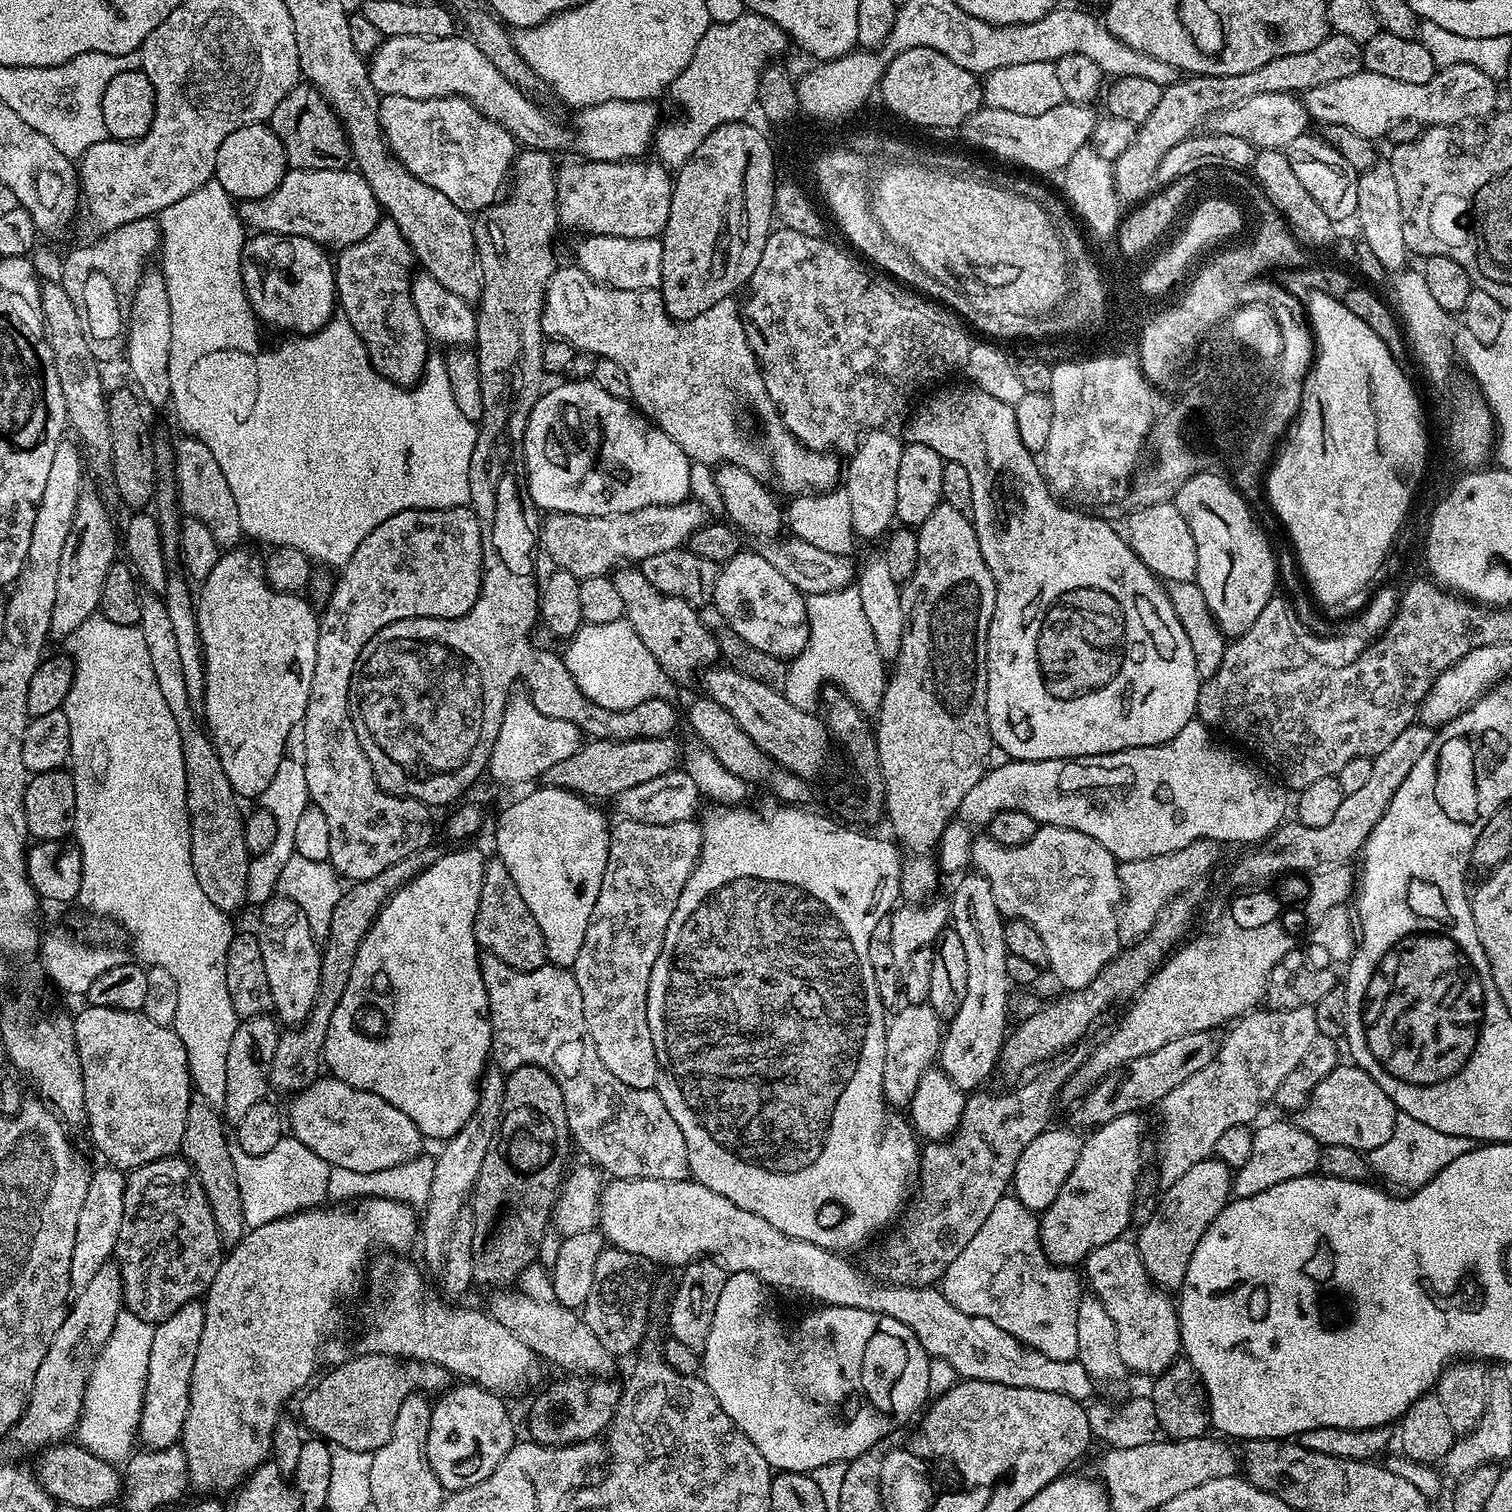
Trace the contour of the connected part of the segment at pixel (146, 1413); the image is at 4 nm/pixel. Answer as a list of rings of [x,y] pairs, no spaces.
[[[191,1300],[154,1327],[154,1343],[150,1345],[150,1366],[146,1370],[146,1390],[138,1431],[139,1443],[145,1449],[170,1448],[180,1439],[188,1413],[190,1374],[194,1370],[198,1342],[202,1342],[203,1321],[203,1303]]]

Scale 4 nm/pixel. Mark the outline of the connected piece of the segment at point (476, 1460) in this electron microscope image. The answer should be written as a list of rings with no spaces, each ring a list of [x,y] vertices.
[[[473,1382],[461,1383],[461,1388],[449,1387],[432,1404],[430,1430],[426,1438],[426,1454],[438,1482],[449,1493],[474,1486],[490,1474],[506,1458],[512,1448],[512,1420],[501,1397]]]

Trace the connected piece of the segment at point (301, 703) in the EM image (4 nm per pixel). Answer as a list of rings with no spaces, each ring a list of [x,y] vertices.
[[[244,546],[227,549],[214,562],[214,570],[199,585],[198,599],[196,602],[196,625],[200,631],[200,647],[204,658],[204,702],[202,705],[202,716],[206,721],[206,731],[215,745],[218,758],[221,759],[222,770],[225,771],[226,778],[233,788],[237,797],[252,796],[259,798],[270,786],[274,774],[278,774],[278,766],[286,759],[284,747],[288,744],[288,735],[292,731],[301,727],[306,706],[308,705],[308,695],[310,694],[310,678],[314,678],[314,662],[316,661],[316,651],[318,650],[318,630],[320,622],[317,609],[312,609],[300,594],[290,592],[276,592],[269,588],[267,578],[264,577],[264,560],[254,553],[247,552]]]

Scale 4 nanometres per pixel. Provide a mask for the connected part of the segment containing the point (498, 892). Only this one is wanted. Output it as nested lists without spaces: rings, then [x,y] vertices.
[[[499,858],[489,859],[484,866],[482,894],[474,918],[474,934],[477,945],[483,951],[494,954],[494,958],[502,958],[506,966],[519,972],[538,970],[548,963],[542,930],[538,930],[534,914],[530,914],[526,902],[522,902],[522,894],[518,894],[518,886],[514,878],[510,878],[510,870],[506,870]]]

